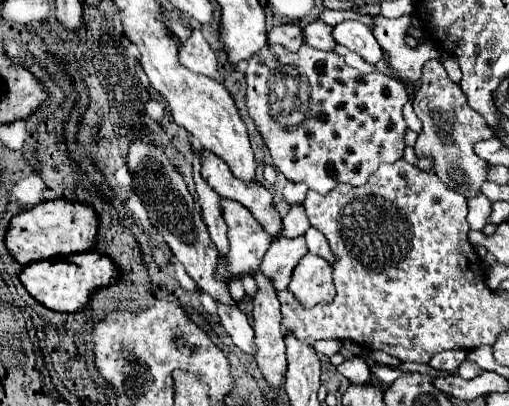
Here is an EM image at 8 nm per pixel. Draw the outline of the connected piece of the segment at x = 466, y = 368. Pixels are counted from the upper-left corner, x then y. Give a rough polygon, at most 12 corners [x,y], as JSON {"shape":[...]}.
{"shape":[[464,361],[458,367],[458,375],[472,379],[482,369],[476,363]]}

